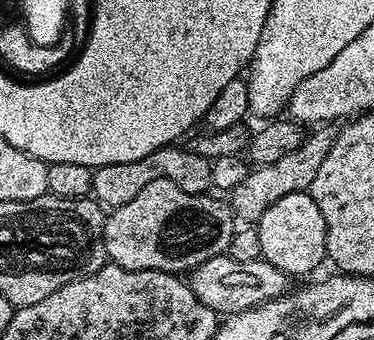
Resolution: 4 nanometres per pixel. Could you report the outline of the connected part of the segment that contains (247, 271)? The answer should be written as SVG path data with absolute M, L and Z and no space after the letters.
M226 254L212 260L204 260L197 268L189 271L188 285L194 295L219 316L239 314L241 310L250 310L281 294L287 293L287 275L265 260L249 262L246 258L230 258Z

